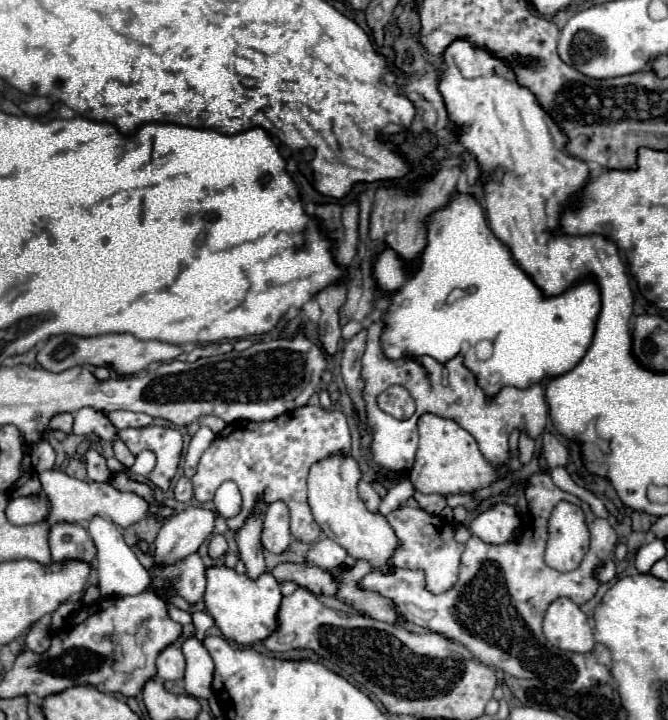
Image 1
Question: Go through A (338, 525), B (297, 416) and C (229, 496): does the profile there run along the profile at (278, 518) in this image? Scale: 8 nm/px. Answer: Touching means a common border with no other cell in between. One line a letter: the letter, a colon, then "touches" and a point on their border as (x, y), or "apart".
A: apart
B: touches (288, 515)
C: apart

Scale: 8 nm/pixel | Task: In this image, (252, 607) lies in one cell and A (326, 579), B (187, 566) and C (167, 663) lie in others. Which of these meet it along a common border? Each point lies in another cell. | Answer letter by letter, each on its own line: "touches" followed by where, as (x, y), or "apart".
A: touches (275, 578)
B: touches (205, 585)
C: apart

